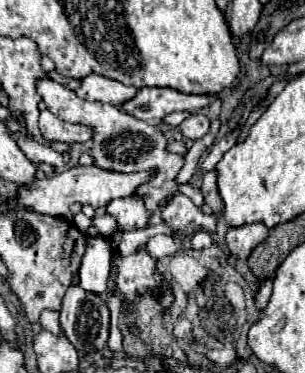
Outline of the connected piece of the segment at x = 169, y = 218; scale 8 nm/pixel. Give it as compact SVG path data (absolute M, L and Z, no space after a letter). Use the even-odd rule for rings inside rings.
M51 78L39 80L37 92L41 94L51 114L55 114L57 118L69 124L81 124L93 130L93 138L91 138L93 146L89 150L89 156L93 158L95 166L103 170L111 170L111 172L121 172L121 174L131 174L131 172L149 172L151 174L151 178L133 192L135 196L143 200L147 208L147 218L157 214L173 230L173 236L181 242L197 230L205 230L211 234L215 232L215 224L217 224L215 216L205 216L187 196L179 192L177 174L183 168L185 158L167 150L167 140L163 132L159 130L159 126L137 120L113 104L101 104L101 102L89 102L89 100L77 98L73 90L63 88L61 84L53 82Z

